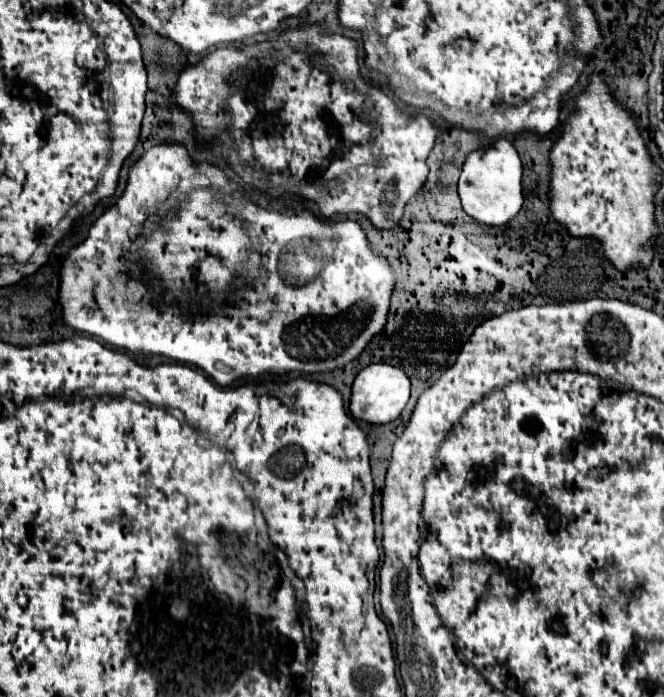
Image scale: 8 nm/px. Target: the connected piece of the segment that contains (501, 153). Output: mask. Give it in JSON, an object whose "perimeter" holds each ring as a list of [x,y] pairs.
{"perimeter":[[[500,139],[484,151],[472,151],[462,167],[458,195],[464,211],[486,225],[504,225],[518,215],[524,203],[522,195],[522,163],[510,141]]]}

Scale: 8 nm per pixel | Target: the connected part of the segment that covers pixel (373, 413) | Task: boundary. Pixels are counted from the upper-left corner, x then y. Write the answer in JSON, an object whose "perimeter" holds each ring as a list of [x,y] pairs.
{"perimeter":[[[368,365],[364,367],[354,383],[352,383],[352,395],[350,395],[350,413],[356,421],[364,421],[370,425],[384,425],[400,417],[402,413],[402,401],[408,401],[410,397],[410,379],[406,373],[392,365]]]}

